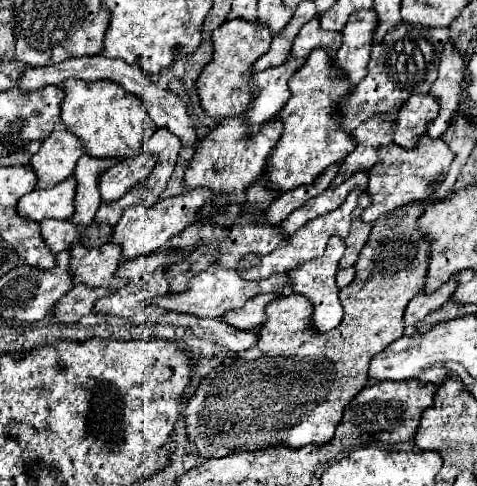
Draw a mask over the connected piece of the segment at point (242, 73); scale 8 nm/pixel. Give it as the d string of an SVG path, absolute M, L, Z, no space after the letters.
M243 18L227 20L213 30L215 54L197 80L197 92L207 116L223 120L245 112L245 106L249 106L249 78L253 76L253 64L269 50L271 38L273 34L267 26L261 26L261 22L245 22Z

